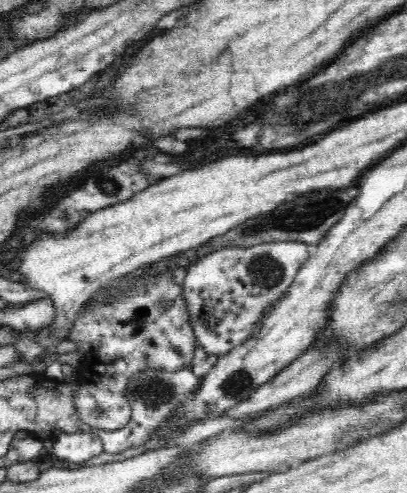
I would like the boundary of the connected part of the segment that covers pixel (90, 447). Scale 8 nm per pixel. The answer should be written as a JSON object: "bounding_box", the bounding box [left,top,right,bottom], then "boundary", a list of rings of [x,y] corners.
{"bounding_box":[53,431,104,464],"boundary":[[[87,431],[62,433],[53,443],[55,456],[71,461],[71,464],[83,464],[104,452],[101,439]]]}

